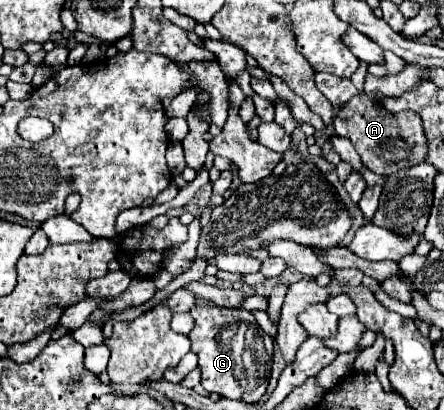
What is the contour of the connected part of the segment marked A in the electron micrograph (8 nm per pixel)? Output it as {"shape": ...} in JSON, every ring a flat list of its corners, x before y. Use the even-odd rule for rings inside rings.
{"shape":[[359,93,345,105,345,109,339,111,339,115,333,121,335,133,341,137,347,137,357,153,361,155,361,161,367,169,379,175,393,175,397,171,409,169,427,157,427,137,423,133,421,117,413,111,401,111,401,113,391,113,387,109,373,109,369,105,369,97]]}

